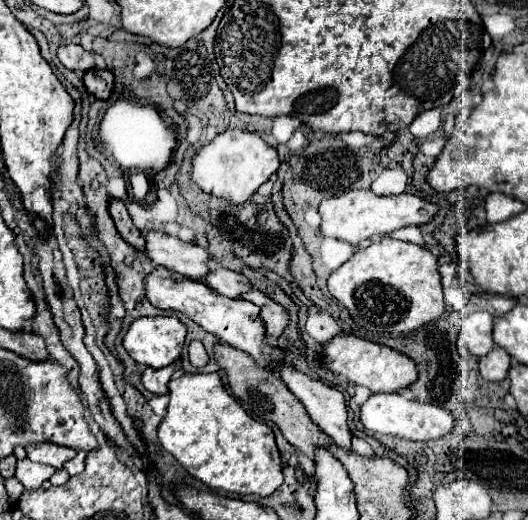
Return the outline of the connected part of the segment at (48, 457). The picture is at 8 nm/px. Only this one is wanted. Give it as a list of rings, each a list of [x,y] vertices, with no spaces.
[[[40,443],[36,447],[28,447],[28,459],[30,461],[40,461],[46,465],[52,465],[56,469],[62,469],[62,465],[66,461],[70,461],[72,457],[76,457],[76,449],[72,447],[60,447],[54,443]]]

